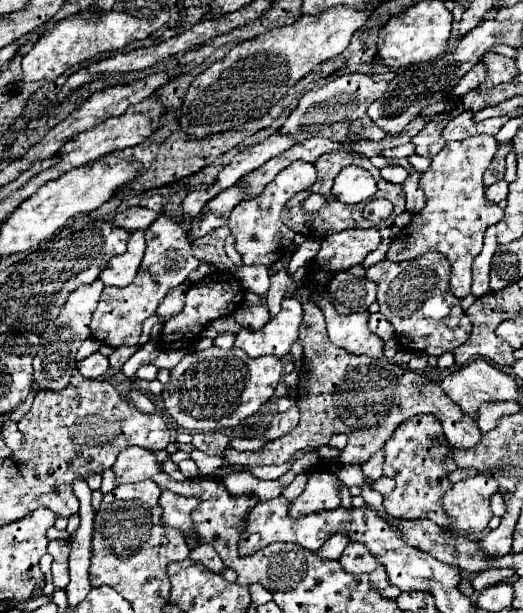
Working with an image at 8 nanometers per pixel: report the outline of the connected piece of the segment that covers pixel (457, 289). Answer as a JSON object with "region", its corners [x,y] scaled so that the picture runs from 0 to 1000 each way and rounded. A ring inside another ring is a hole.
{"region":[[[910,220],[891,230],[860,230],[849,243],[826,256],[826,266],[803,302],[815,315],[815,338],[788,354],[788,364],[769,374],[769,380],[750,393],[738,423],[746,426],[776,426],[795,423],[811,413],[837,409],[860,426],[860,475],[872,485],[899,481],[902,465],[902,426],[922,406],[925,377],[952,364],[964,344],[929,325],[922,282],[933,276],[945,250],[952,243],[952,230],[941,220]]]}

